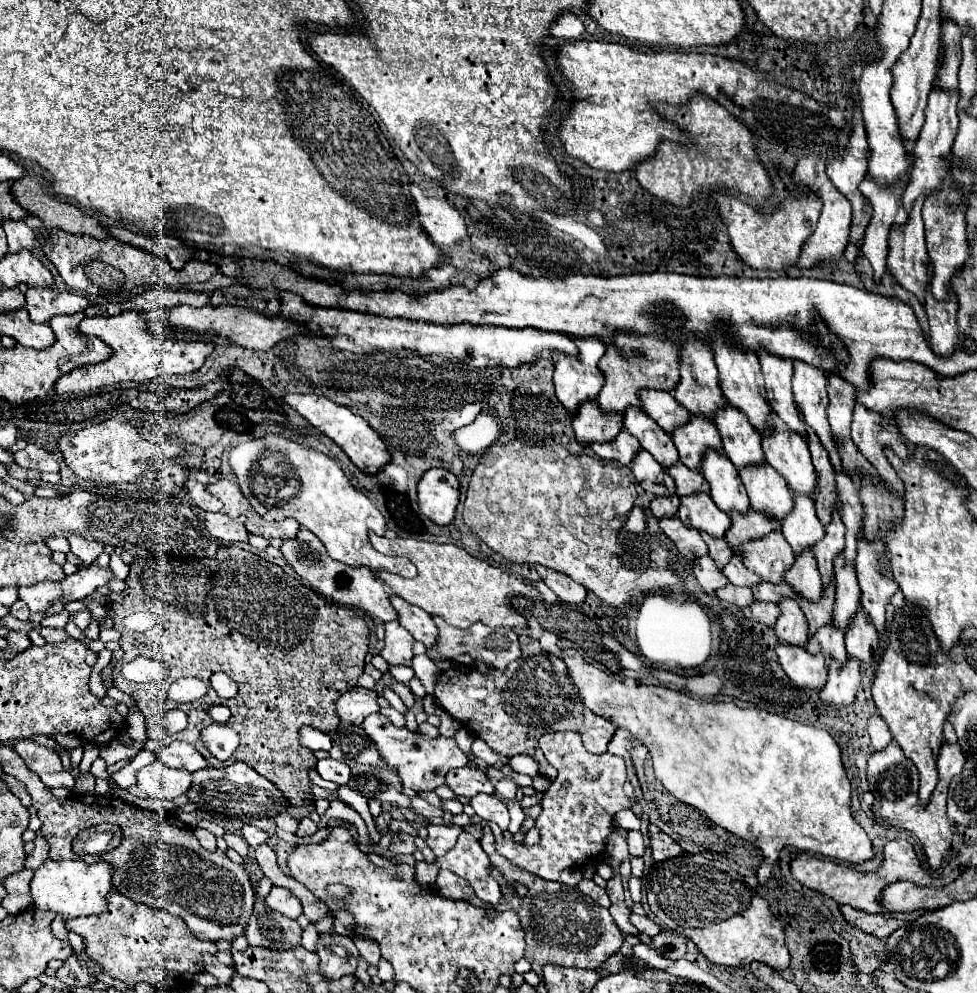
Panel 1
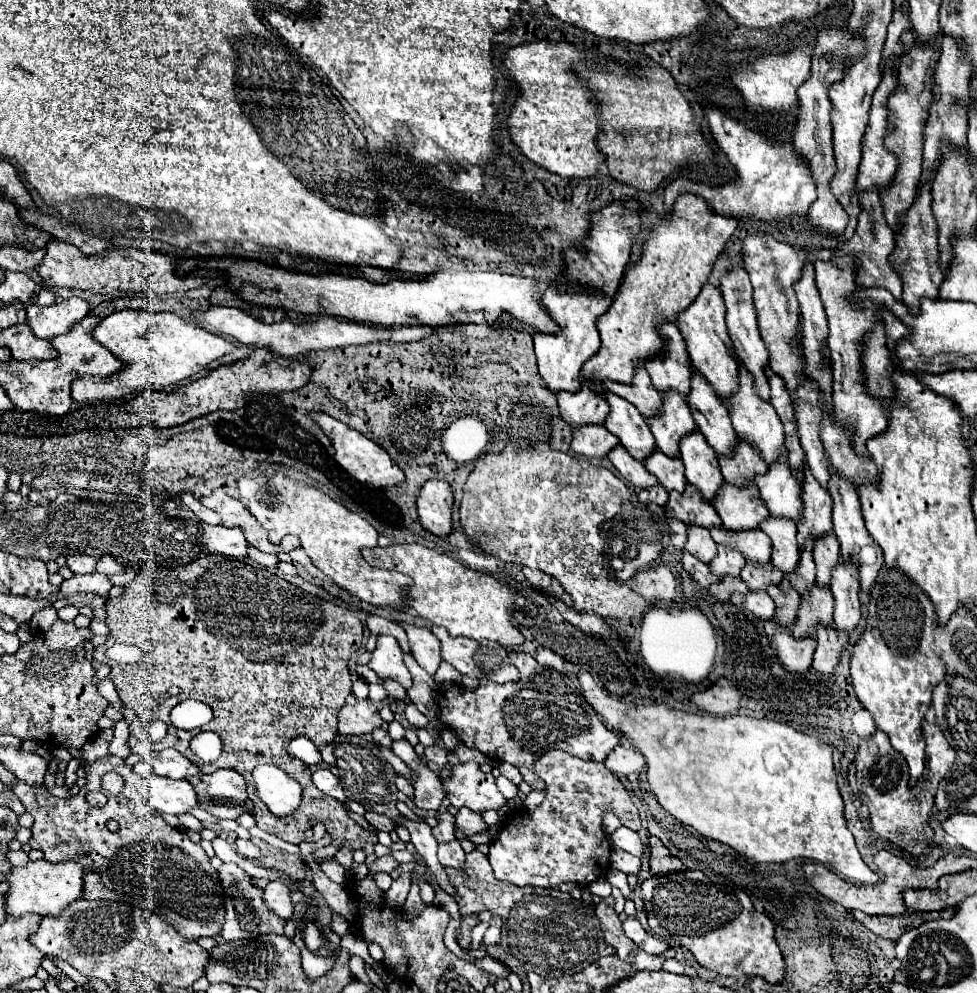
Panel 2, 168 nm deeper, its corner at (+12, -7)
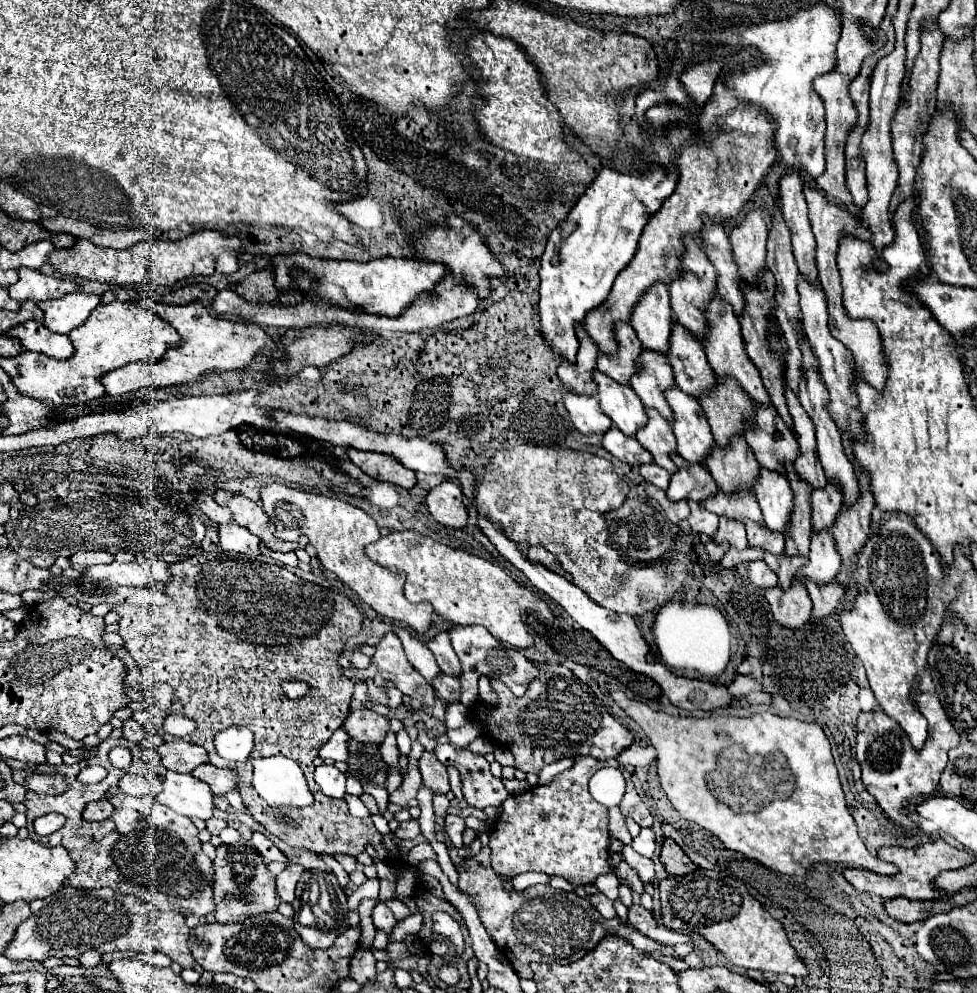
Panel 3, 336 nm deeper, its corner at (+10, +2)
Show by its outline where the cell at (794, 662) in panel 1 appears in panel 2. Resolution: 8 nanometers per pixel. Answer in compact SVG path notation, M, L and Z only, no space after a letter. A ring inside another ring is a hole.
M773 618L765 622L765 632L767 632L767 638L769 638L773 650L777 652L777 656L781 658L783 666L787 666L789 672L801 674L811 666L813 652L817 646L813 636L803 636L797 640L791 636L791 630L777 624L777 620L773 620Z

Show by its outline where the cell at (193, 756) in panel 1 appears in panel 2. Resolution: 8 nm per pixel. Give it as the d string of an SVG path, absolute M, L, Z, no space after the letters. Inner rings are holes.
M165 748L157 754L153 754L151 766L157 770L159 776L167 776L167 778L175 778L175 780L199 774L199 768L173 748Z

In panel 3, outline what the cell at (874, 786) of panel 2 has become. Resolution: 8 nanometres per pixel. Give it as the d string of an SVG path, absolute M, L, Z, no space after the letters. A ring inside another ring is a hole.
M921 693L921 713L929 721L929 737L925 741L925 749L913 751L909 737L899 729L895 721L891 721L883 709L873 709L869 713L861 713L857 719L857 761L863 771L865 789L877 799L885 817L903 827L905 831L917 829L917 823L905 811L905 803L909 799L923 799L931 795L939 785L939 775L947 765L947 751L959 745L959 733L947 719L947 713L941 707L941 701L935 693Z

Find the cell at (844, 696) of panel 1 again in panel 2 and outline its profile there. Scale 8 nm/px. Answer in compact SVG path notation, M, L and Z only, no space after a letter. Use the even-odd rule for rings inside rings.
M817 624L815 636L817 637L817 647L813 655L813 668L817 672L833 672L833 668L839 662L841 650L847 648L849 634L839 632L833 624L829 624L829 626Z

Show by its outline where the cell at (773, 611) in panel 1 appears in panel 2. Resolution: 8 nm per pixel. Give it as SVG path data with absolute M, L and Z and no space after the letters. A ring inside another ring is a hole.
M749 590L745 594L745 602L743 608L749 610L751 614L757 614L757 618L761 620L769 620L775 614L775 602L771 600L771 596L765 590Z

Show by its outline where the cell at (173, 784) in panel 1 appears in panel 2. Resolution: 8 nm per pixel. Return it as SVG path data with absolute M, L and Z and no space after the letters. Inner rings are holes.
M153 776L143 788L145 800L159 808L161 814L187 814L193 806L197 806L197 792L187 780L169 780L161 776Z

